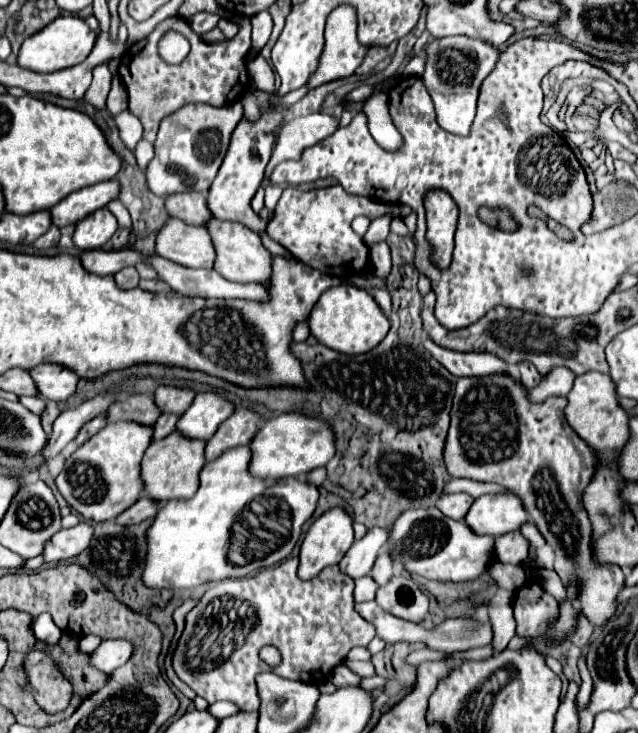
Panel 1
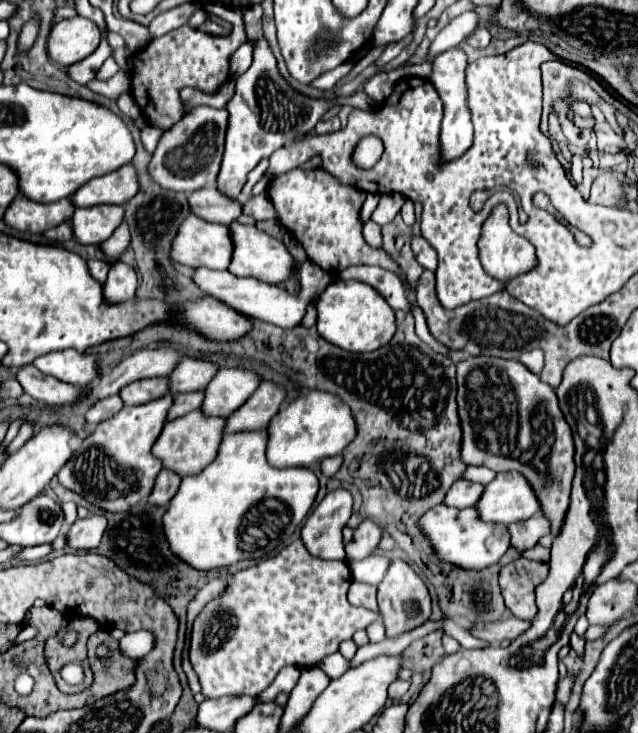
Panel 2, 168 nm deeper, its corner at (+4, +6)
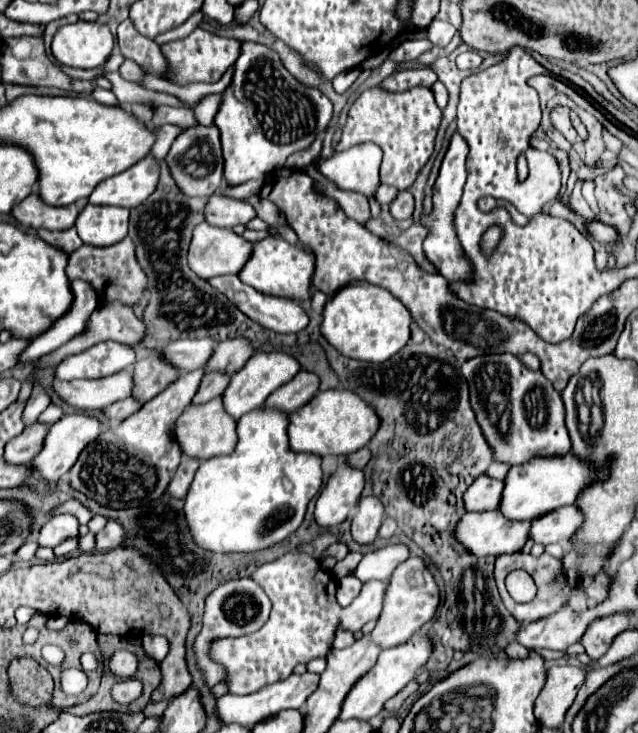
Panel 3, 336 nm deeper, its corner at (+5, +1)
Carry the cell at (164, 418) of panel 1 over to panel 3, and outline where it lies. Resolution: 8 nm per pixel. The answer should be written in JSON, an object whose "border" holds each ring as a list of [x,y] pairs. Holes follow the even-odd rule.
{"border":[[[208,371],[206,377],[202,379],[200,389],[192,403],[206,403],[206,401],[222,395],[224,387],[228,387],[228,379],[230,379],[230,375],[224,371]]]}

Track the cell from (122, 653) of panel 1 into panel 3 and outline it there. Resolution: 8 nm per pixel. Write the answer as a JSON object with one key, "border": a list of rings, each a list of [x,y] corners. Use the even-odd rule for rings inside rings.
{"border":[[[144,635],[142,637],[142,647],[144,651],[156,659],[156,661],[162,661],[166,655],[168,655],[168,639],[164,637],[156,637],[156,635]]]}

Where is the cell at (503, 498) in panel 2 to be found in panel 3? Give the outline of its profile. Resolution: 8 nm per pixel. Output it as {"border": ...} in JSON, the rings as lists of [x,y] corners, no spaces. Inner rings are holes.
{"border":[[[568,451],[566,455],[560,455],[560,457],[558,455],[556,457],[552,457],[552,455],[534,457],[528,463],[516,465],[508,471],[500,511],[512,521],[532,521],[562,505],[574,505],[576,499],[580,497],[580,493],[588,485],[608,479],[610,465],[612,465],[612,457],[606,457],[606,461],[602,461],[598,465],[598,463],[576,457],[572,451]]]}

